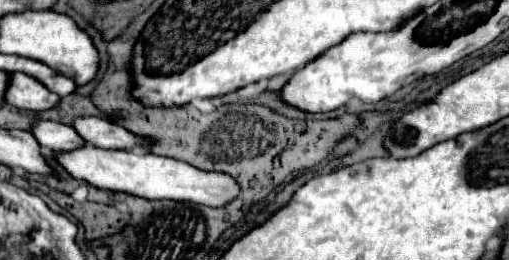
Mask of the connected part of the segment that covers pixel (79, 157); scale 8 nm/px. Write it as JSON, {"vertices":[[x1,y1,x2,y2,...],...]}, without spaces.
{"vertices":[[83,146,73,152,57,152,59,164,75,178,87,180,97,188,127,192,133,196,149,198,149,200,175,200,175,202,193,202,203,206,225,206,233,202,241,188,235,178,229,178,221,172,207,172,189,166,187,162,157,156,153,152,133,152,133,150,103,150,95,146]]}

